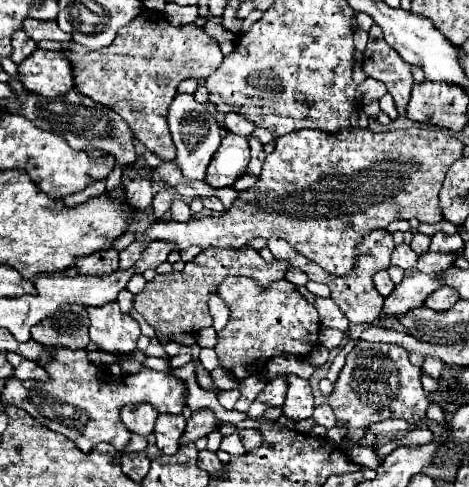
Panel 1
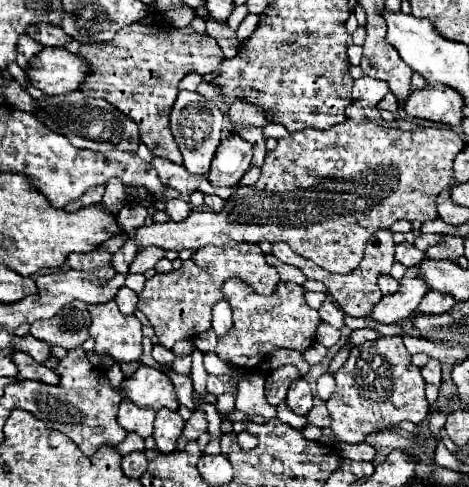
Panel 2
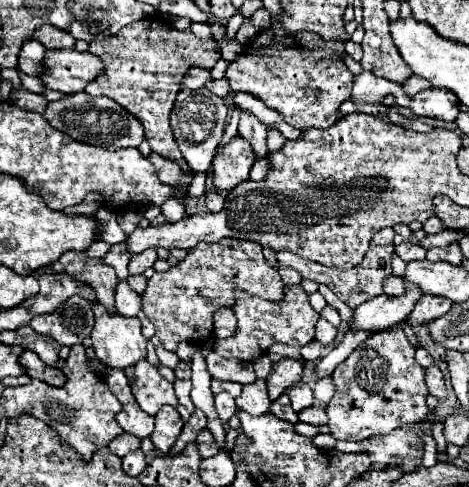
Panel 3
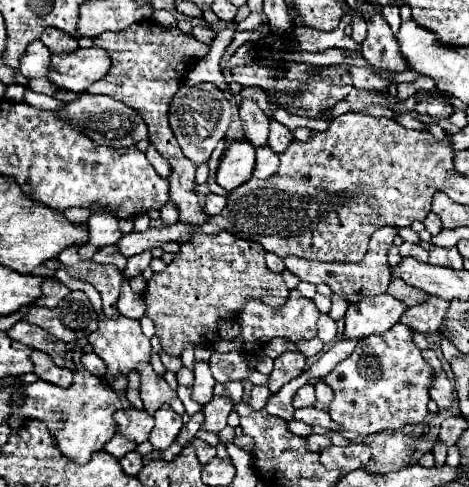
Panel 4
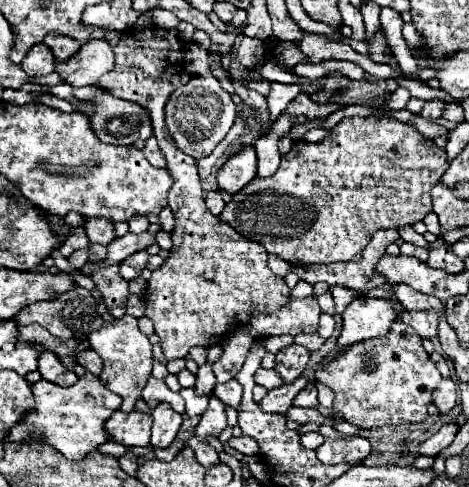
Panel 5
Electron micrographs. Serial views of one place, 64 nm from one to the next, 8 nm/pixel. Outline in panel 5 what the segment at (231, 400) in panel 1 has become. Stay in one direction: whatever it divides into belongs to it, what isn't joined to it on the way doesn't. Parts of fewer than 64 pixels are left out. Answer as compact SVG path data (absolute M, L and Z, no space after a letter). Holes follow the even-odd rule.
M214 396L210 400L206 412L202 414L202 420L196 426L196 430L194 430L194 436L198 436L202 442L208 442L210 438L218 438L226 426L228 424L226 424L224 404Z

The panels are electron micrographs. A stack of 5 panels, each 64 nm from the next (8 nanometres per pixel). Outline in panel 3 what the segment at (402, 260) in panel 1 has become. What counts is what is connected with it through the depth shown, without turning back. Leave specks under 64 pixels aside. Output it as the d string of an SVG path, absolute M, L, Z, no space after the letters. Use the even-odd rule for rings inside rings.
M404 242L404 244L396 246L396 254L398 254L404 262L424 260L424 258L426 258L426 250L420 248L420 244L412 244L412 242Z

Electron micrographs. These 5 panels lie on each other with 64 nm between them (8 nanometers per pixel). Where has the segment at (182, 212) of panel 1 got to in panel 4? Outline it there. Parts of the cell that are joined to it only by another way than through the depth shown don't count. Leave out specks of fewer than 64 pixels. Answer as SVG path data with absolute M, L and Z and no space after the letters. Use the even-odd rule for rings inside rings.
M172 202L164 204L164 208L160 208L160 220L164 222L164 226L172 226L178 222L178 210Z

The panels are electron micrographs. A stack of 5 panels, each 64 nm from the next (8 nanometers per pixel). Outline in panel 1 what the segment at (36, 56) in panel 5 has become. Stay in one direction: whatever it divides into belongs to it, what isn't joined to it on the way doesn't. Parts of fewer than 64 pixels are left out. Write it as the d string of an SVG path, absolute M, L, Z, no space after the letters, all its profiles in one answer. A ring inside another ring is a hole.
M18 30L18 32L12 36L12 56L10 56L10 58L12 58L16 64L20 64L20 62L24 62L36 48L38 48L36 42L34 42L32 38L28 38L26 32Z

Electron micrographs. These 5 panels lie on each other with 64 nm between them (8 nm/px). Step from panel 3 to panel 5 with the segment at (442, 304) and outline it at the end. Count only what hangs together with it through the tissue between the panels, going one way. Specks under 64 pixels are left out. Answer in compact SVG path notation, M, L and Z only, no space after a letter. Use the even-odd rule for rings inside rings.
M408 310L400 318L404 324L412 326L418 336L422 338L434 338L438 332L438 316L436 312L420 312L420 310Z

